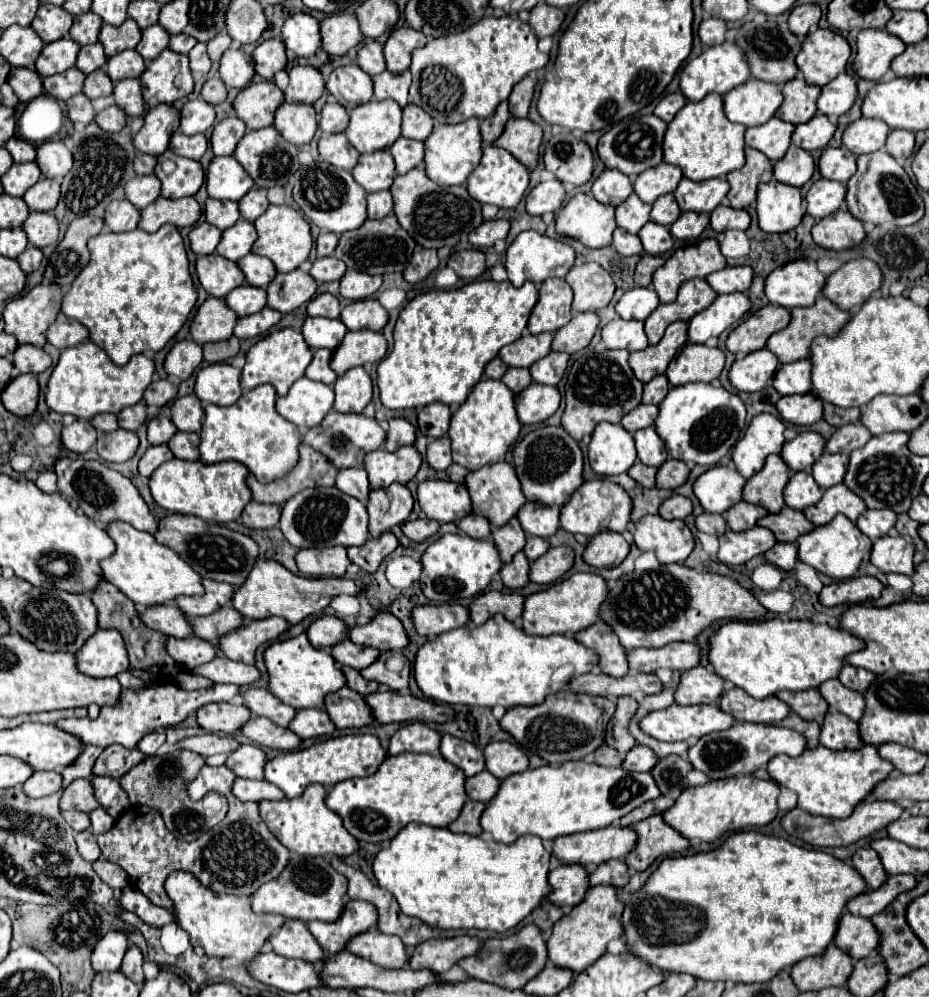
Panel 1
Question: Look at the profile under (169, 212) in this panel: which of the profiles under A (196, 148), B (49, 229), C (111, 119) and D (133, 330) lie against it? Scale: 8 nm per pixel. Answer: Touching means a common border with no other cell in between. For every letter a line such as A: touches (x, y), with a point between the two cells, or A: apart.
A: apart
B: apart
C: apart
D: touches (159, 228)

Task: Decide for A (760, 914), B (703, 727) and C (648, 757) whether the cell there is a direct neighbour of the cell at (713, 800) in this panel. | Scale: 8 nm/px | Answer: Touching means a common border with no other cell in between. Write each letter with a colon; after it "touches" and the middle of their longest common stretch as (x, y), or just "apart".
A: touches (739, 831)
B: apart
C: apart

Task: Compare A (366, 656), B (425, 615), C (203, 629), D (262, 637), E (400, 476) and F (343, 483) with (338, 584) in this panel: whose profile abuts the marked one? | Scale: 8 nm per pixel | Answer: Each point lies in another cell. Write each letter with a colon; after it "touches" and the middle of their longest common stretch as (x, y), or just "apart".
A: apart
B: apart
C: touches (238, 612)
D: touches (272, 616)
E: apart
F: apart

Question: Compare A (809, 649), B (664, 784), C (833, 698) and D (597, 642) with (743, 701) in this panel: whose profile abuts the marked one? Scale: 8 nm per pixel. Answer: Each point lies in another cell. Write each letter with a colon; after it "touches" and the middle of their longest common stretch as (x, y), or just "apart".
A: touches (749, 694)
B: apart
C: apart
D: apart

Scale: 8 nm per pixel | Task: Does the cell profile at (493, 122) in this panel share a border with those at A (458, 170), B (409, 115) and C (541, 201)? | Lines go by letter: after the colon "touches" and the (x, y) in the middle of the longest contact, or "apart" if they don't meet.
A: touches (480, 132)
B: apart
C: apart

